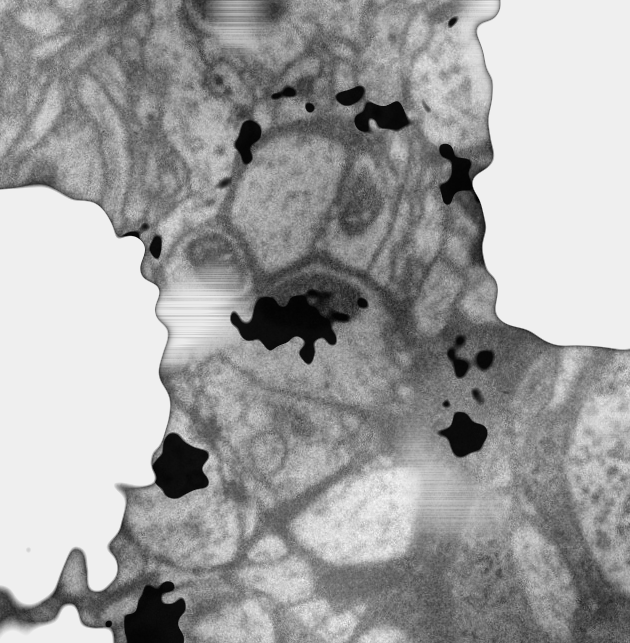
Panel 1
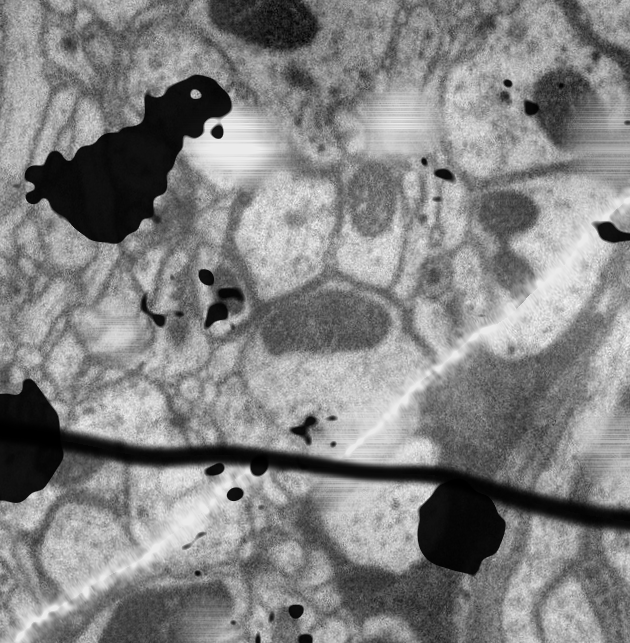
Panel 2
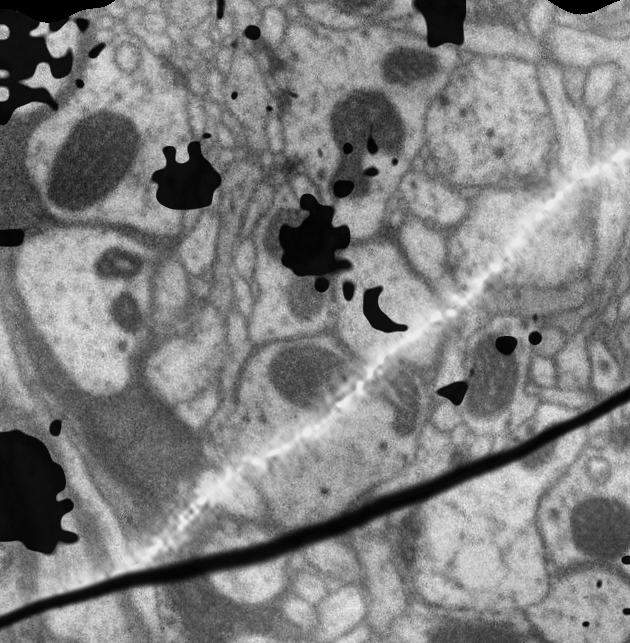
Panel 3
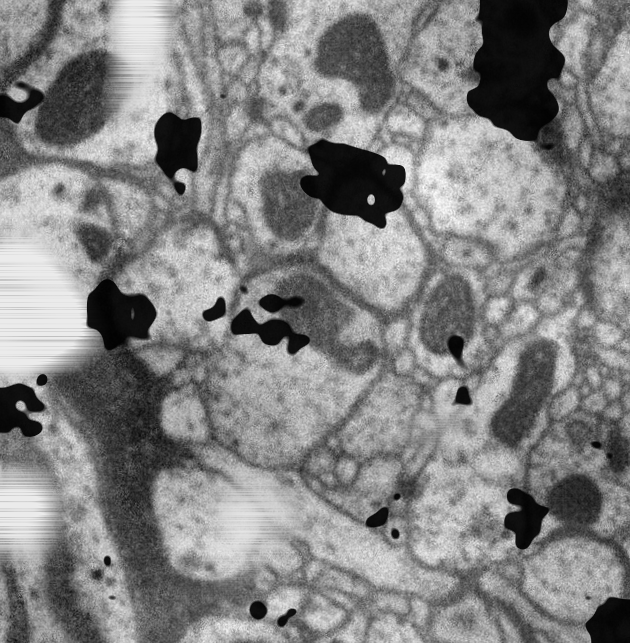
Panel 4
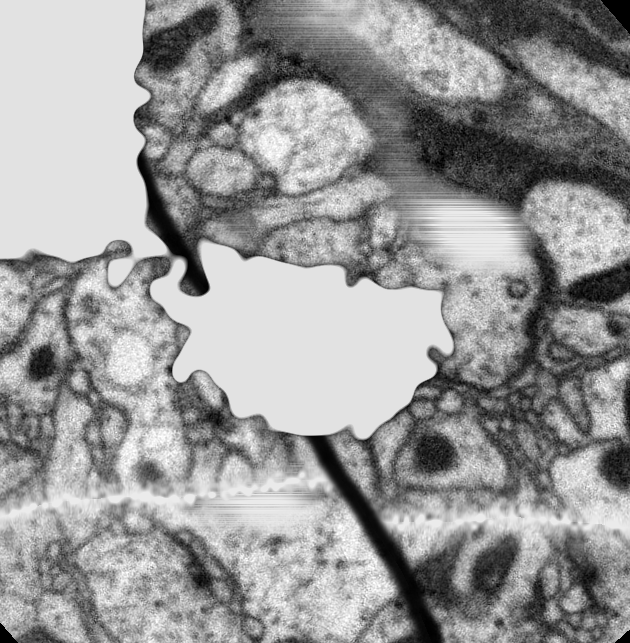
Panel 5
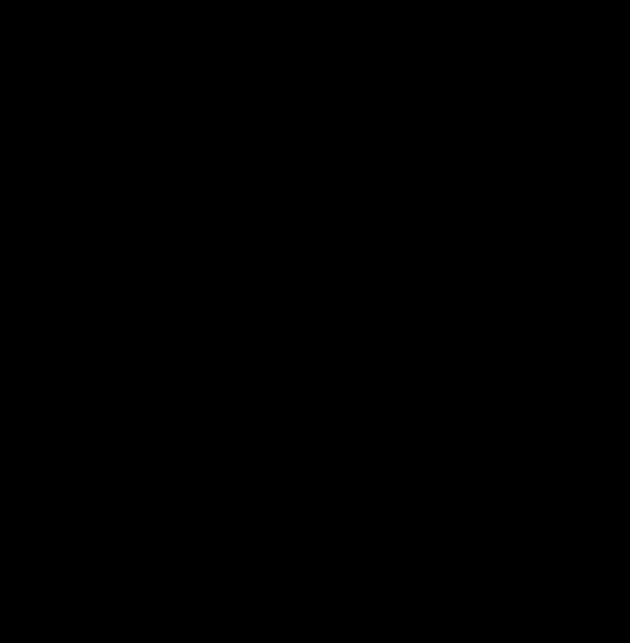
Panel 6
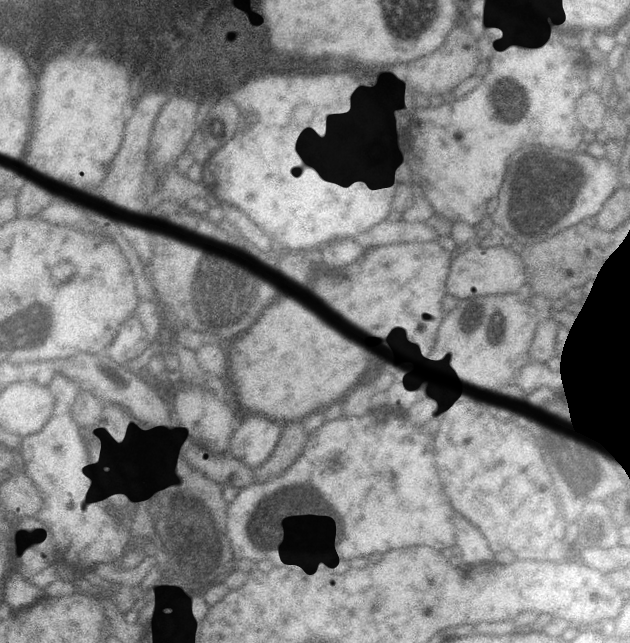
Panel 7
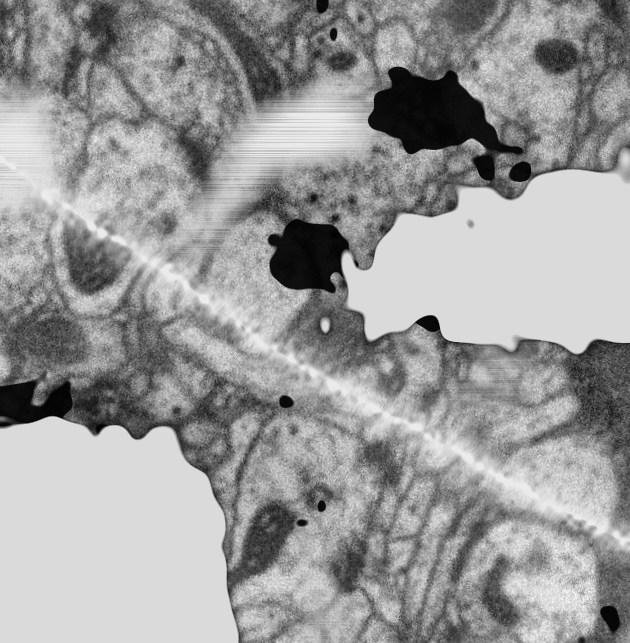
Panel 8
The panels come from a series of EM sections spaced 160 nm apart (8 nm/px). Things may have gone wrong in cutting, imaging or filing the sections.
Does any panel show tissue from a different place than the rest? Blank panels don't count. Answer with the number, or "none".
none

